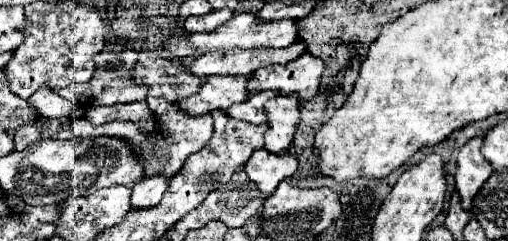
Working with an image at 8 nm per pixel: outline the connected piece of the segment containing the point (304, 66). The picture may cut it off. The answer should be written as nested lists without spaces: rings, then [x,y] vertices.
[[[303,53],[299,59],[293,59],[285,65],[267,65],[255,71],[255,79],[251,79],[251,95],[265,91],[265,89],[277,89],[281,95],[297,93],[301,99],[309,101],[319,93],[319,83],[325,71],[325,63],[319,57],[313,57],[311,53]]]

